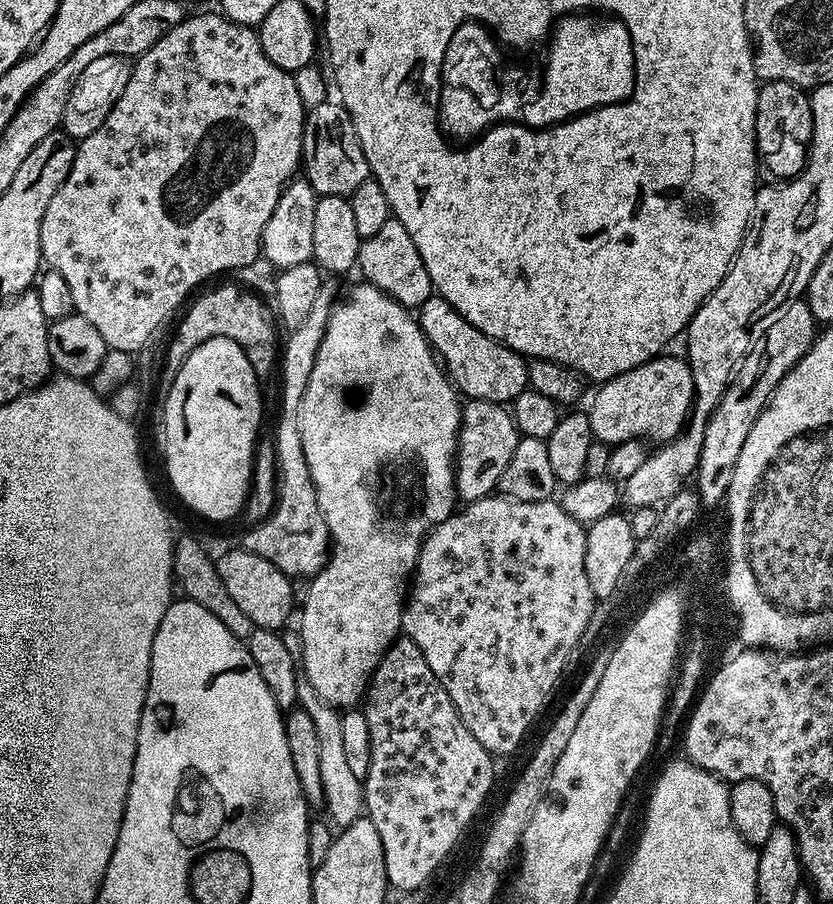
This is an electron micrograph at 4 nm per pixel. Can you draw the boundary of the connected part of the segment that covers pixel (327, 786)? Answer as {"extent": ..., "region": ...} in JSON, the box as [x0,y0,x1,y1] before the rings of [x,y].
{"extent":[296,678,365,830],"region":[[[303,678],[298,682],[296,703],[306,714],[310,714],[314,722],[314,730],[318,734],[318,751],[322,754],[322,763],[319,767],[322,769],[326,816],[337,829],[342,830],[354,823],[359,816],[365,815],[365,810],[363,783],[353,774],[344,753],[341,713],[326,702],[322,702],[322,698],[318,698],[318,690],[314,690],[314,686],[310,686],[310,682]]]}

